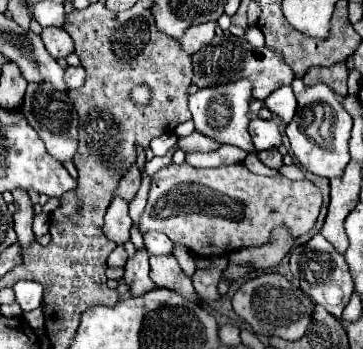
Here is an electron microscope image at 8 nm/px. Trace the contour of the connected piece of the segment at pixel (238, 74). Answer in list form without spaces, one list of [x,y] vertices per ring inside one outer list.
[[[215,36],[213,42],[193,56],[193,84],[197,88],[209,88],[209,86],[219,86],[223,82],[237,82],[241,78],[249,78],[253,82],[253,98],[255,100],[265,100],[273,90],[279,86],[291,84],[293,82],[293,70],[281,60],[279,54],[275,54],[271,48],[255,48],[251,46],[245,38],[237,36]]]

